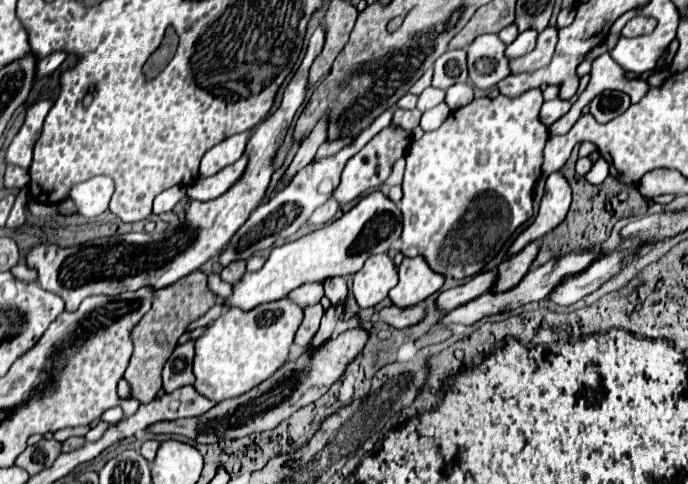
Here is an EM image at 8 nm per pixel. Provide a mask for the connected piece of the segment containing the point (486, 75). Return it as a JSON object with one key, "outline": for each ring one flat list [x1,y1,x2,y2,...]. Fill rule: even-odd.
{"outline":[[480,35,468,47,470,81,480,89,496,87,510,75,510,59,504,55,506,45,496,35]]}

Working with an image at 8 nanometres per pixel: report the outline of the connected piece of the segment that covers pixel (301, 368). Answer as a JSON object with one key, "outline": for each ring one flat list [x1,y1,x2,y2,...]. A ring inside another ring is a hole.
{"outline":[[358,325,346,333,340,333,336,339,330,339,328,343,324,343,324,347,316,349,314,355,312,351,306,351,298,359,284,363,270,379,266,379,252,391,234,399,226,399,216,407,212,407,212,411,200,417,176,419,172,423,156,423,148,431,156,435,158,433,184,435,188,439,194,439,196,443,216,443,222,439,238,439,250,433,274,429,292,413,296,413,300,407,320,399,328,391,328,387,344,373,344,367,364,349,366,341,368,341,368,333]]}

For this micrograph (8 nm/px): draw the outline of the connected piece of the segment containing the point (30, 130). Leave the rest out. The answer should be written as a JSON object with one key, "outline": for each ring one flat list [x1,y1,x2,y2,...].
{"outline":[[36,101,28,111,26,111,26,119,24,125,20,127,18,135,14,137,14,141,10,143,8,151,6,151,6,163,18,165,28,169,32,163,32,149,42,133,42,123,50,111,50,107,54,105,54,101]]}

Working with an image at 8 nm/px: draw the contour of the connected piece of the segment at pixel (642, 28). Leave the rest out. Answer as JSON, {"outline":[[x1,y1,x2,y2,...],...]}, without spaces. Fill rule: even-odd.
{"outline":[[636,15,632,17,624,29,622,29,622,35,624,37,636,37,636,35,646,35,646,33,652,33,656,27,656,19,652,17,644,17,644,15]]}

